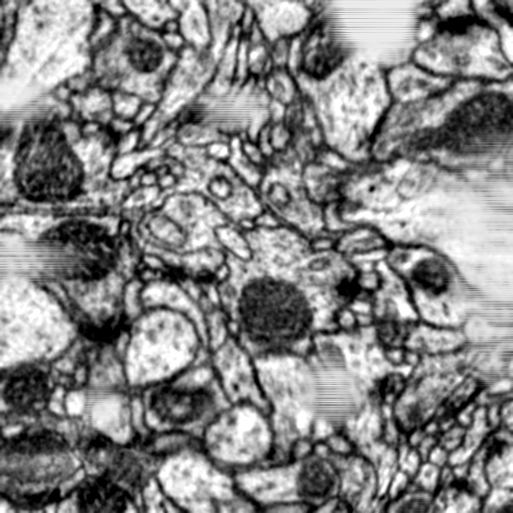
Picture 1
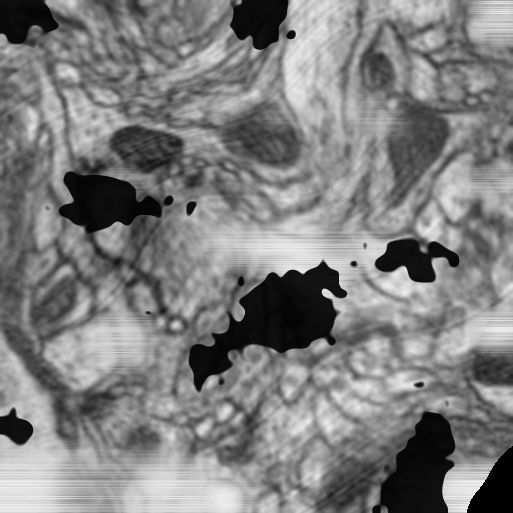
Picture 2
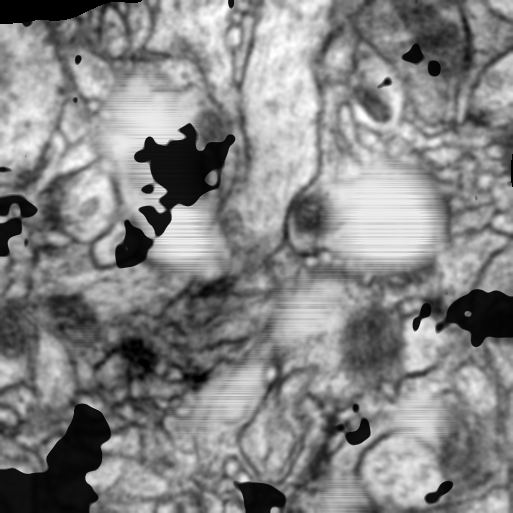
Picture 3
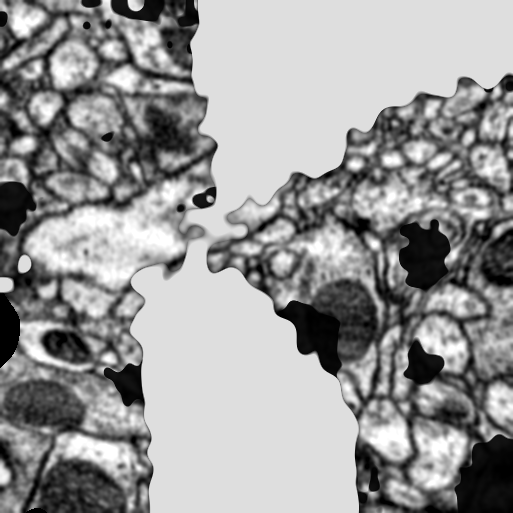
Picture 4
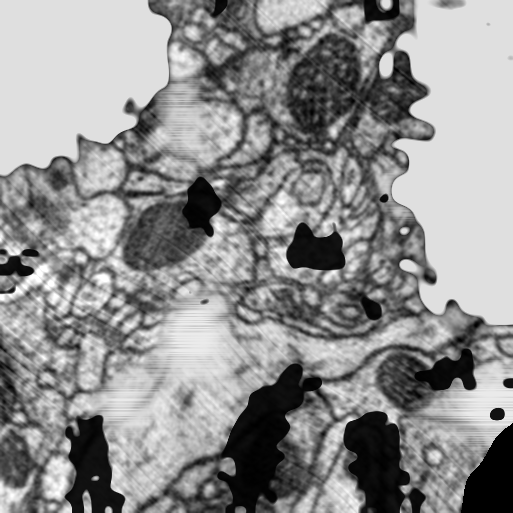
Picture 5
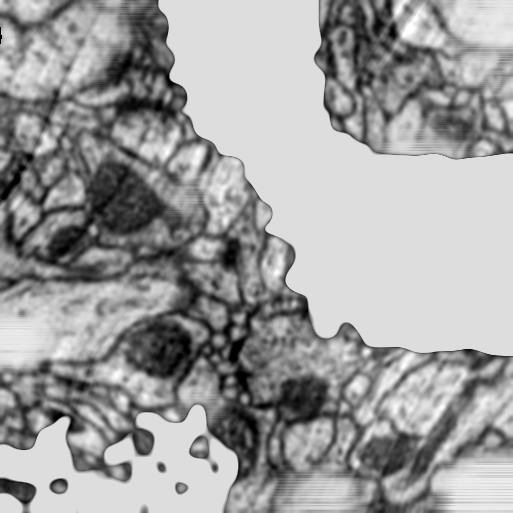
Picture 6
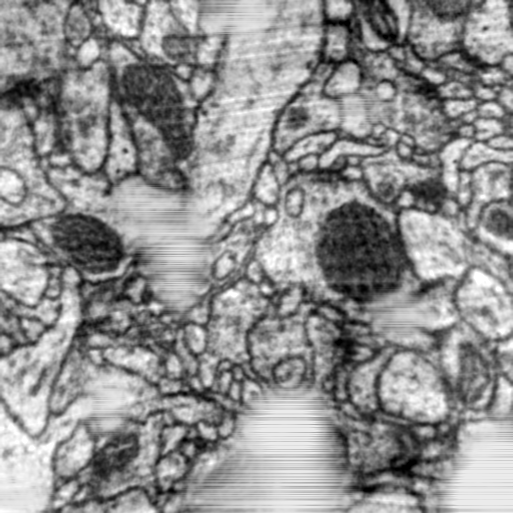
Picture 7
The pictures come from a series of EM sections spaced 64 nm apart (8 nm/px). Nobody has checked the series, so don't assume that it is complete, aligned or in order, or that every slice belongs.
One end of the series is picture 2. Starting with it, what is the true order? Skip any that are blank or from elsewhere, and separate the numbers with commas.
2, 6, 3, 1, 7, 5, 4

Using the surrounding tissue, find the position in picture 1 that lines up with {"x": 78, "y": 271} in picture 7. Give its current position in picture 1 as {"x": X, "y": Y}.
{"x": 301, "y": 22}

